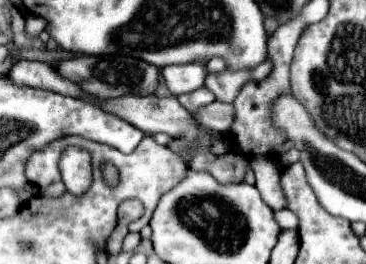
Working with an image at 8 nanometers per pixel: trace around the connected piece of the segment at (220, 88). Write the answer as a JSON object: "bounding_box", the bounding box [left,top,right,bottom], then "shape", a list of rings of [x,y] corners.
{"bounding_box":[205,57,272,103],"shape":[[[269,57],[261,65],[253,69],[225,69],[221,73],[209,73],[205,79],[205,87],[211,89],[217,101],[231,103],[239,95],[239,89],[249,81],[260,82],[267,78],[272,71]]]}

